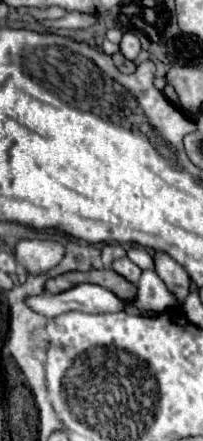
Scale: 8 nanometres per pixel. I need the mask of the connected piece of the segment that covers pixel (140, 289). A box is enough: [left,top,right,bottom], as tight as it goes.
[133,270,181,312]

